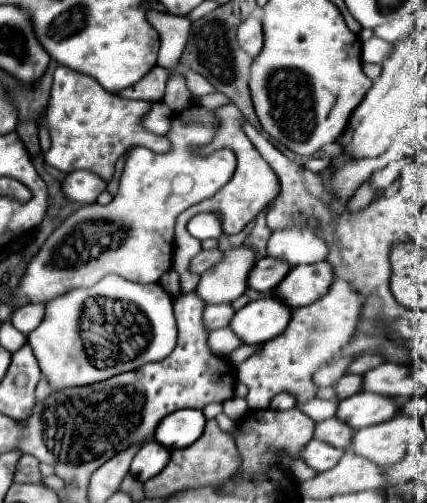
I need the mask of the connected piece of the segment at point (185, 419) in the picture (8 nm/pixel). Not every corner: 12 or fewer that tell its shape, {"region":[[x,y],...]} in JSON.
{"region":[[179,409],[159,423],[155,441],[169,449],[201,437],[201,409]]}

